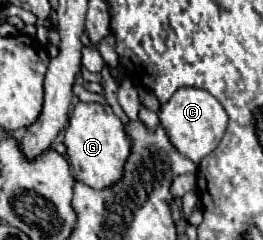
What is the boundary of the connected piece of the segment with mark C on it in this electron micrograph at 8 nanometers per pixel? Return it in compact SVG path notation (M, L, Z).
M184 87L178 89L172 95L172 99L160 107L160 123L164 125L172 145L198 165L208 153L212 153L218 147L220 139L224 137L228 127L228 113L220 105L220 101L212 97L206 89Z

